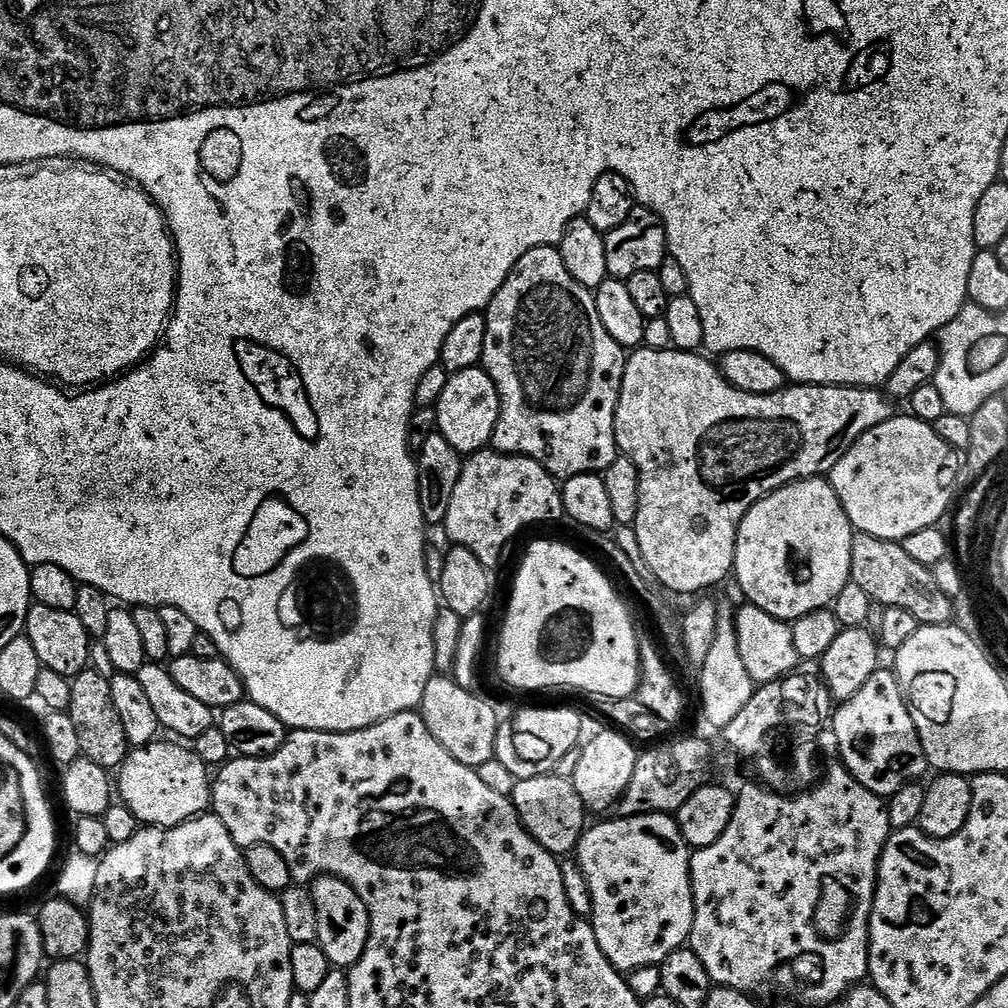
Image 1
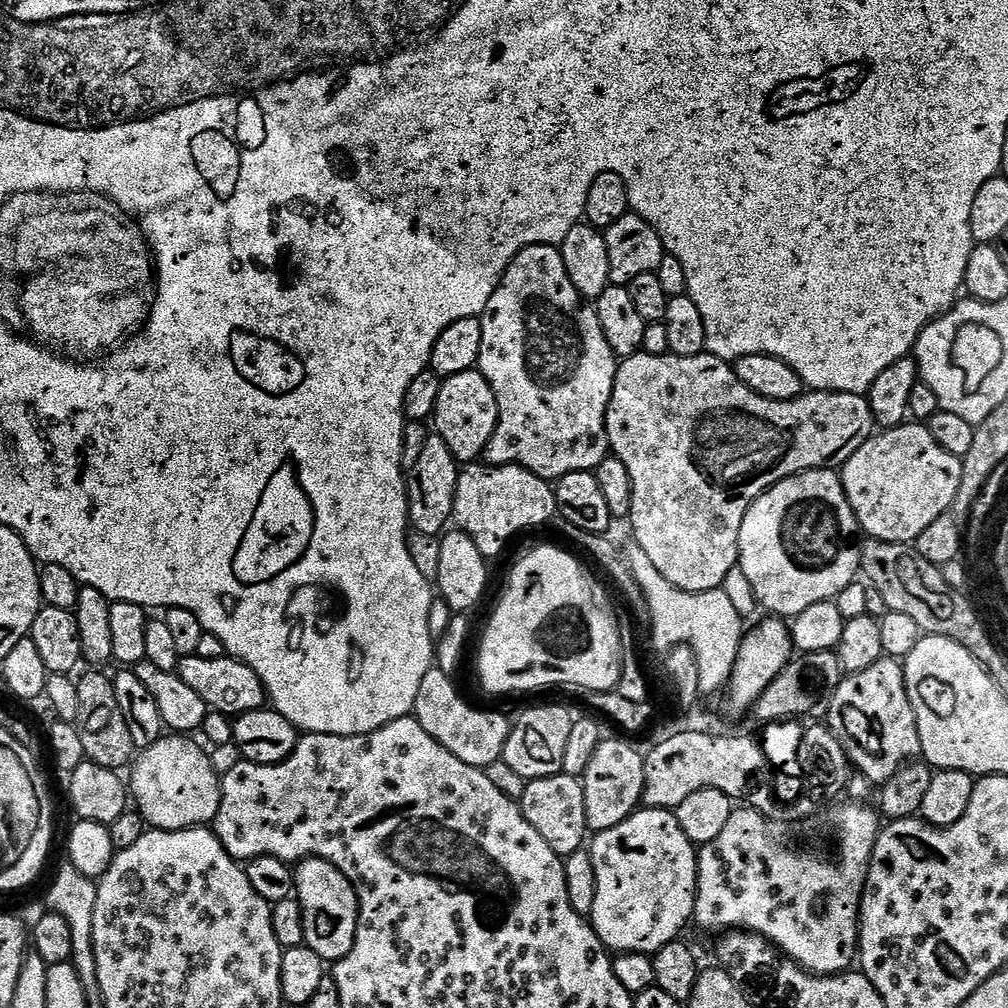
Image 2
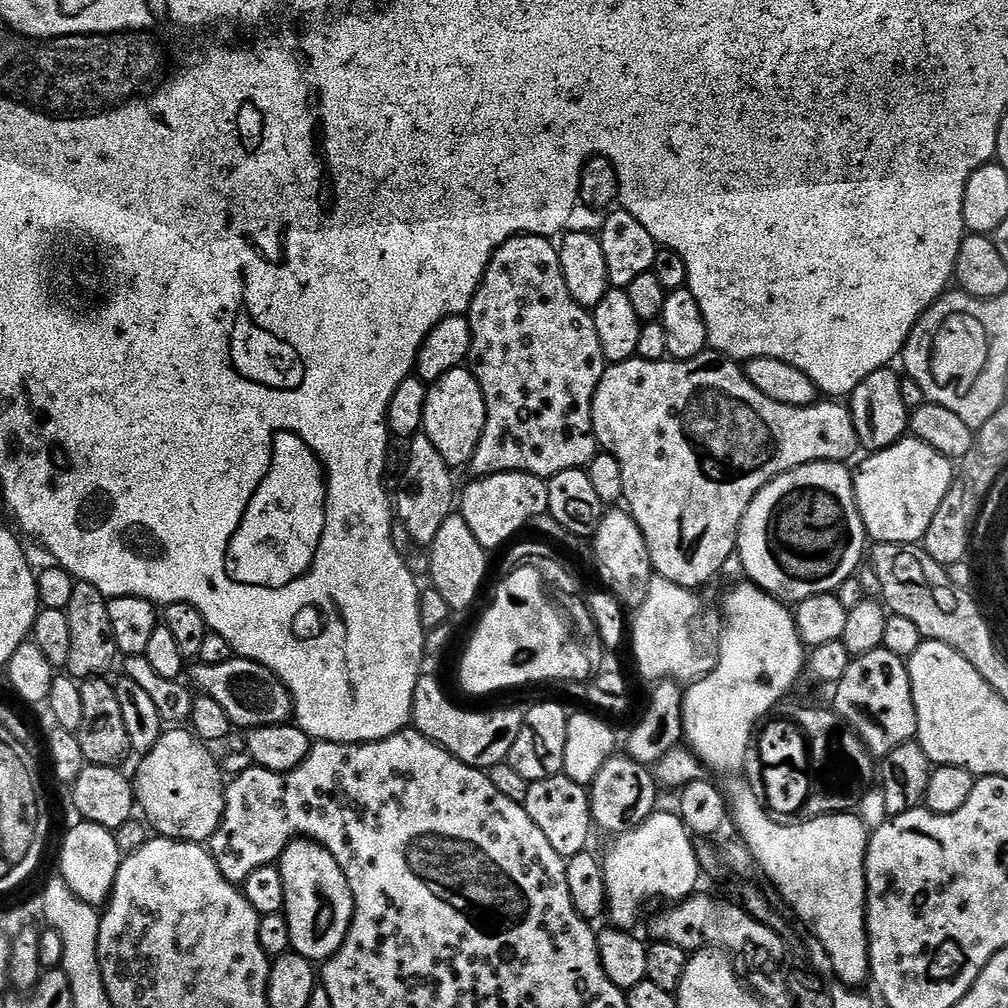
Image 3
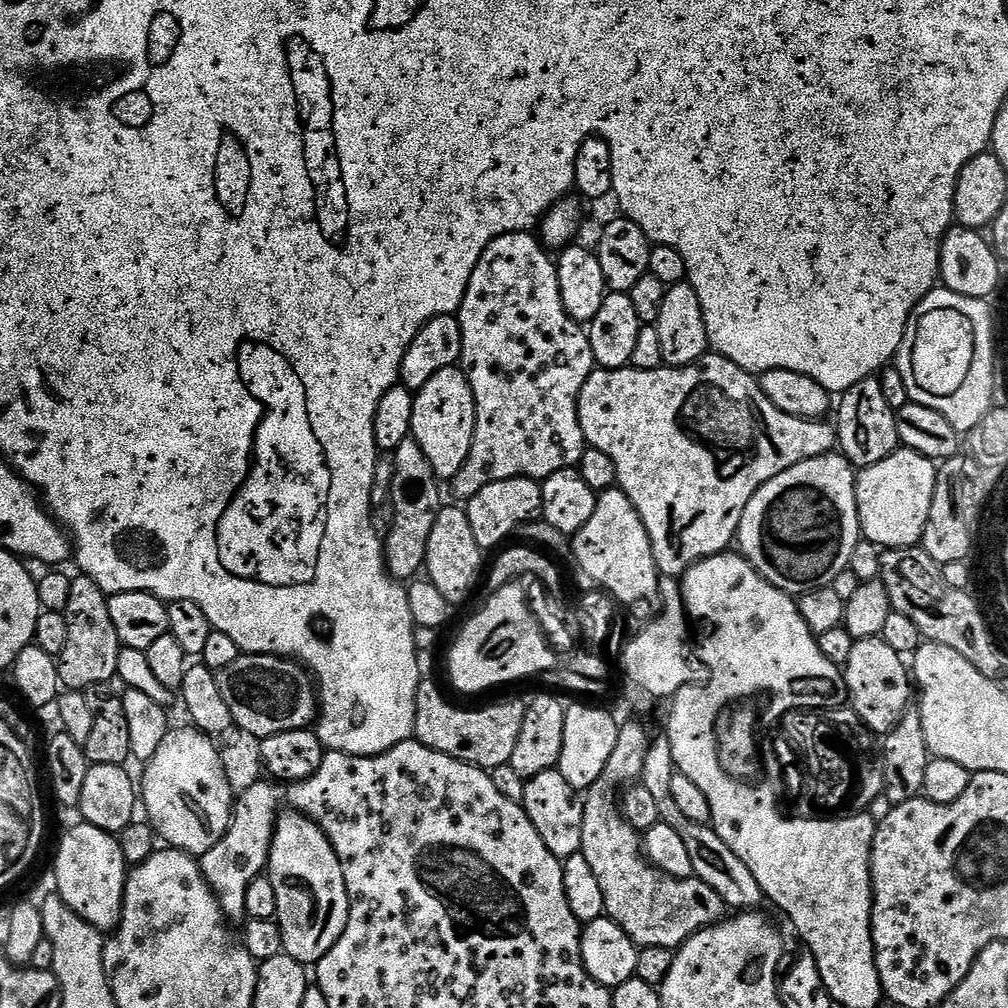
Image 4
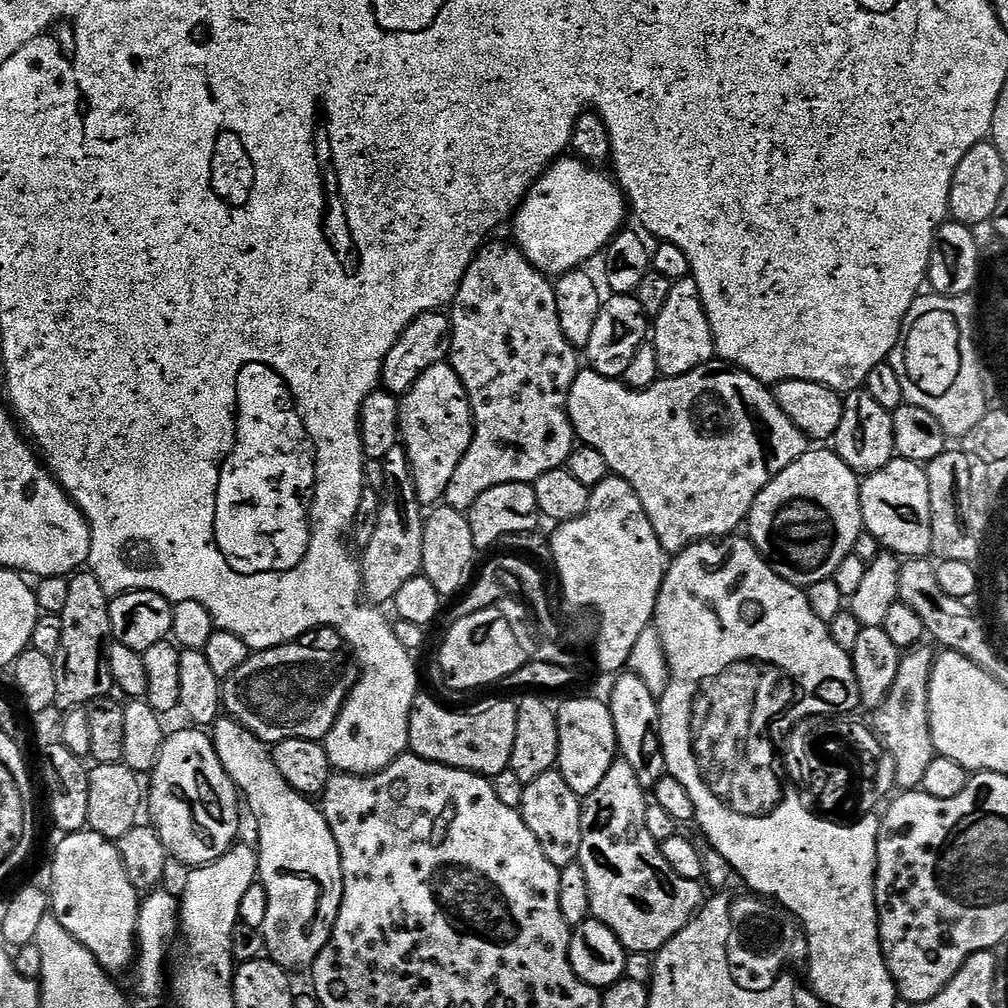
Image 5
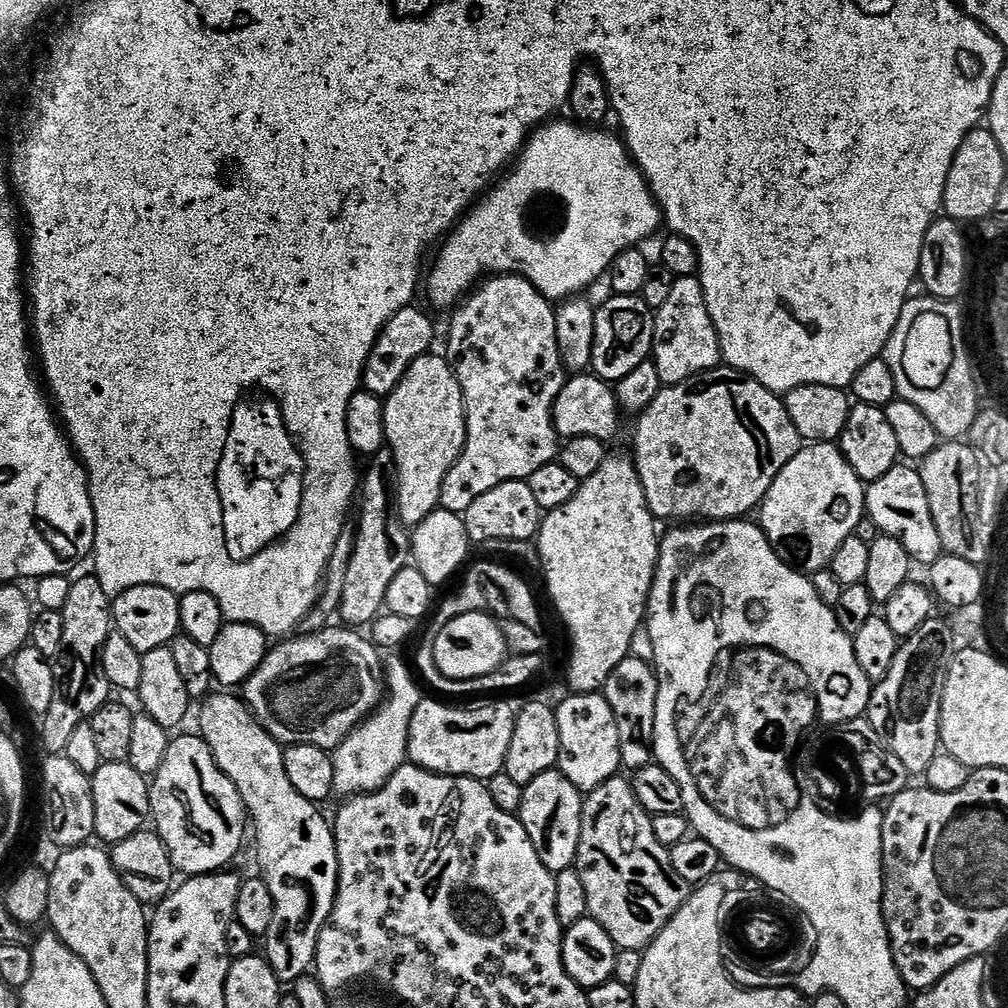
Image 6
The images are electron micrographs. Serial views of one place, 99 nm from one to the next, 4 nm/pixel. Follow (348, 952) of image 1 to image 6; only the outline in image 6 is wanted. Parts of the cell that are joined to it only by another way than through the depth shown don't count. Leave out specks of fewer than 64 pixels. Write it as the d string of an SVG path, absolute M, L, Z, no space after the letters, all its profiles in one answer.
M220 694L224 696L209 695L203 701L204 709L200 712L200 728L199 735L204 737L204 741L208 743L208 748L212 751L212 756L216 760L217 766L230 778L230 782L234 782L234 786L240 792L240 797L244 799L244 806L247 815L250 817L250 824L256 827L256 856L260 859L259 875L266 882L266 886L270 890L270 898L274 902L274 922L270 922L270 930L266 939L263 941L263 951L266 953L268 965L274 970L274 974L280 979L281 985L292 986L296 981L303 980L309 975L310 969L316 963L316 947L318 946L318 934L322 934L322 926L330 917L332 917L332 907L336 904L336 883L340 877L340 867L338 866L338 854L336 853L336 833L333 825L319 812L317 805L313 801L302 798L302 794L298 794L298 790L294 790L294 786L290 782L290 778L286 778L286 766L284 765L284 748L279 740L272 737L271 734L260 724L253 713L249 712L248 705L243 699L236 694Z

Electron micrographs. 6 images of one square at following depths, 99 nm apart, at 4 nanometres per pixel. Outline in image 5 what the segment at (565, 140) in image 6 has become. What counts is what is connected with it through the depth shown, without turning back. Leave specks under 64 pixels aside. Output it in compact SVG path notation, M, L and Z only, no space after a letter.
M568 154L546 169L536 179L536 184L528 192L528 197L514 214L510 229L516 237L514 243L522 255L532 263L539 272L549 278L559 278L567 272L583 269L587 260L601 255L608 243L625 227L624 219L630 216L630 205L624 189L611 175L603 172L603 167L593 166L587 160Z

